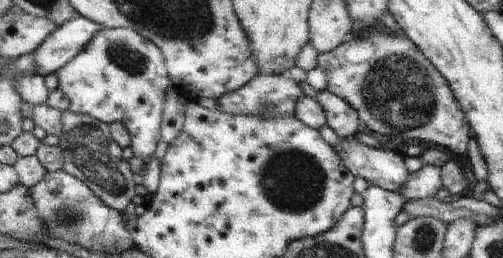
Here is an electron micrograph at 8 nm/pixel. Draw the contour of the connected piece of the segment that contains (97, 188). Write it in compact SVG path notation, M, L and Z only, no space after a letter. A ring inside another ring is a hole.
M63 111L63 128L65 134L60 139L57 146L66 149L64 170L69 174L80 178L83 182L90 184L90 189L107 206L113 207L122 213L131 204L131 198L135 196L135 182L133 182L133 172L128 161L121 160L122 148L112 138L112 133L108 123L100 121L89 114L79 114Z

